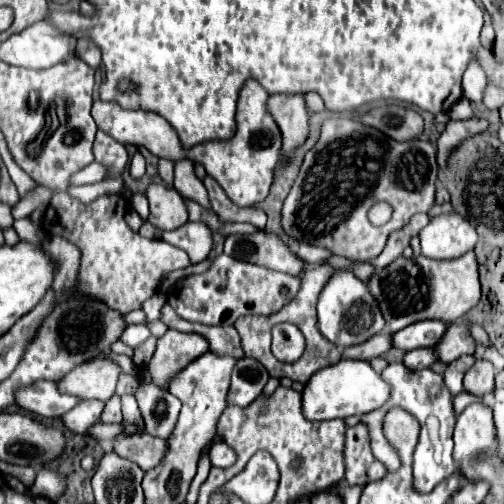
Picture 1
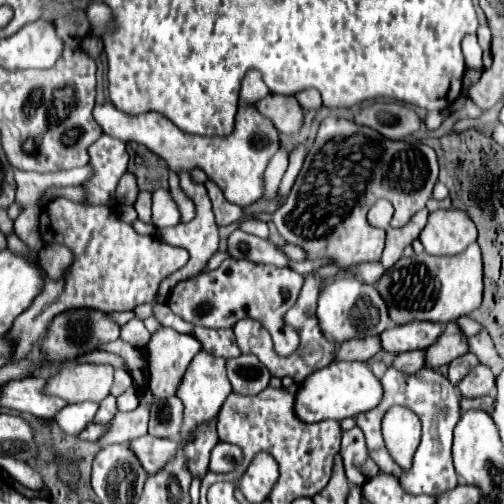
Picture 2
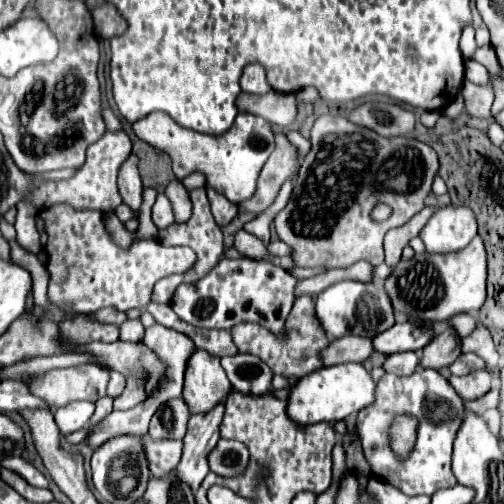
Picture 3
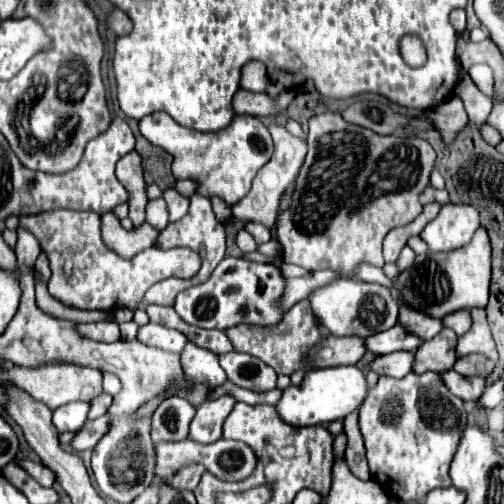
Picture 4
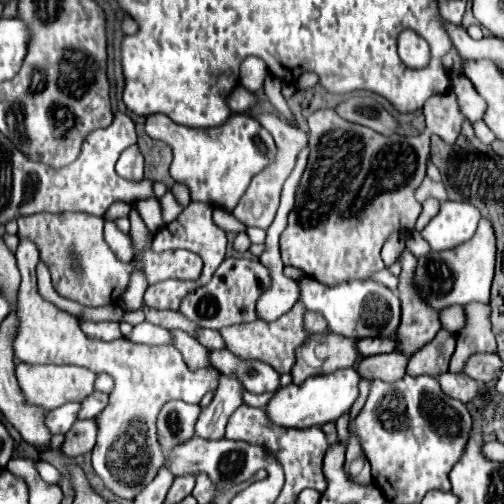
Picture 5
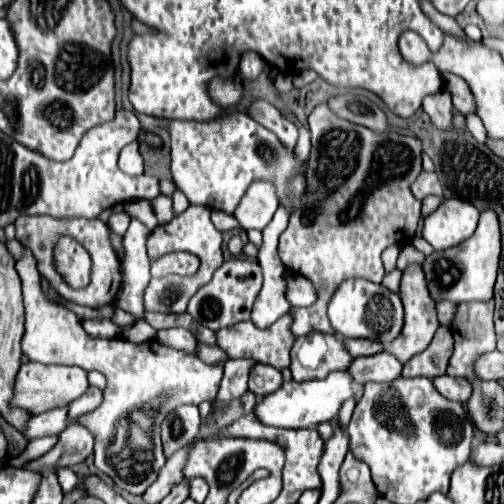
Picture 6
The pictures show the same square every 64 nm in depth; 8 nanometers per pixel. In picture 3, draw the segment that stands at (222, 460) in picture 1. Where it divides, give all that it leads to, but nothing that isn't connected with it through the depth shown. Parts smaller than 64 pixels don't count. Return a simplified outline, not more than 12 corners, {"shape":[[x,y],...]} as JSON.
{"shape":[[220,440],[208,456],[212,472],[234,476],[248,464],[248,448]]}

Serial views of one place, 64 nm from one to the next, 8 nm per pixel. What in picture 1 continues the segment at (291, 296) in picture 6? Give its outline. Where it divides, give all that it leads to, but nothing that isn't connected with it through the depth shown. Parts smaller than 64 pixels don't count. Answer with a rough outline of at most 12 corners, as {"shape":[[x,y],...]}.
{"shape":[[334,274],[320,292],[318,328],[344,350],[384,330],[366,284]]}

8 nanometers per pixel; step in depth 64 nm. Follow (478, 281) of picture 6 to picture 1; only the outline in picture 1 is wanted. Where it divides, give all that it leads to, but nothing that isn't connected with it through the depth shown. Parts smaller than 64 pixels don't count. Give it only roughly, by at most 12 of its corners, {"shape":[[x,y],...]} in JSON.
{"shape":[[474,252],[396,258],[366,282],[394,334],[480,300]]}

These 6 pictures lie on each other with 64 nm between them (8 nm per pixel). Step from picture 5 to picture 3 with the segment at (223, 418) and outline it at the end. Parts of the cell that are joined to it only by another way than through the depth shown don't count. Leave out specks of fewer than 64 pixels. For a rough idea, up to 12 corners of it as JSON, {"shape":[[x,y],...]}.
{"shape":[[224,402],[194,416],[184,436],[180,480],[196,490],[210,472]]}

